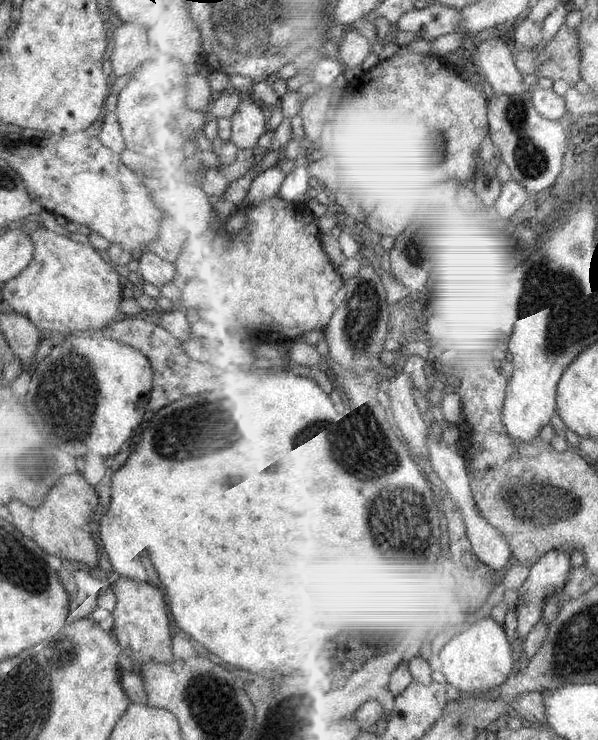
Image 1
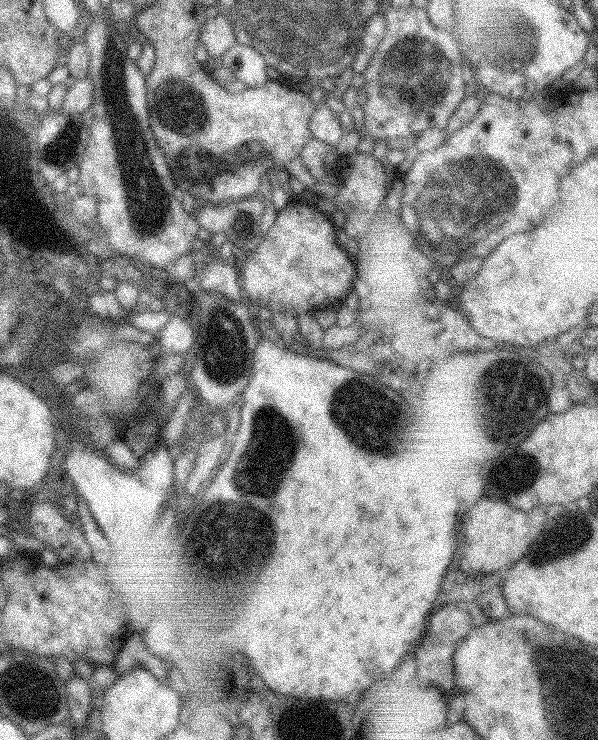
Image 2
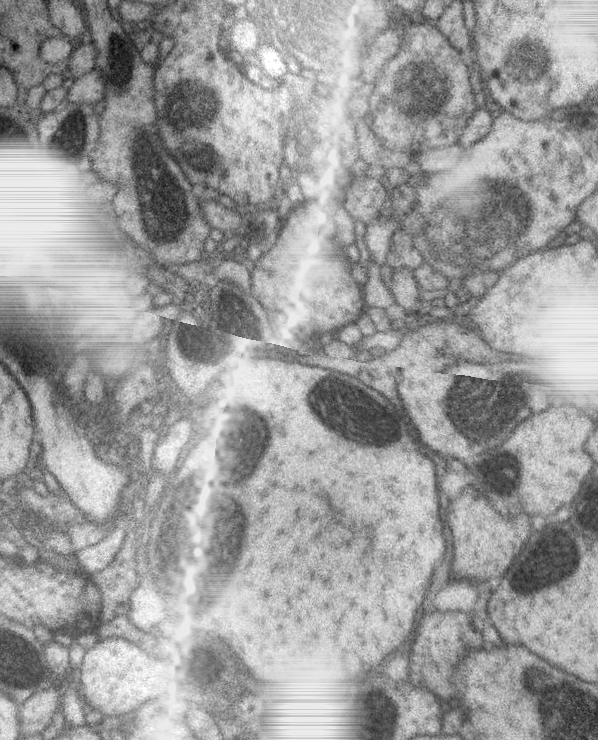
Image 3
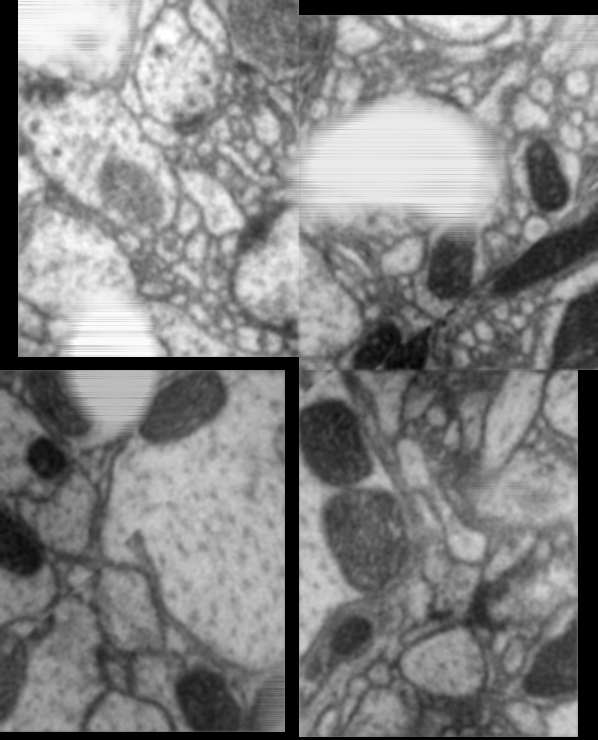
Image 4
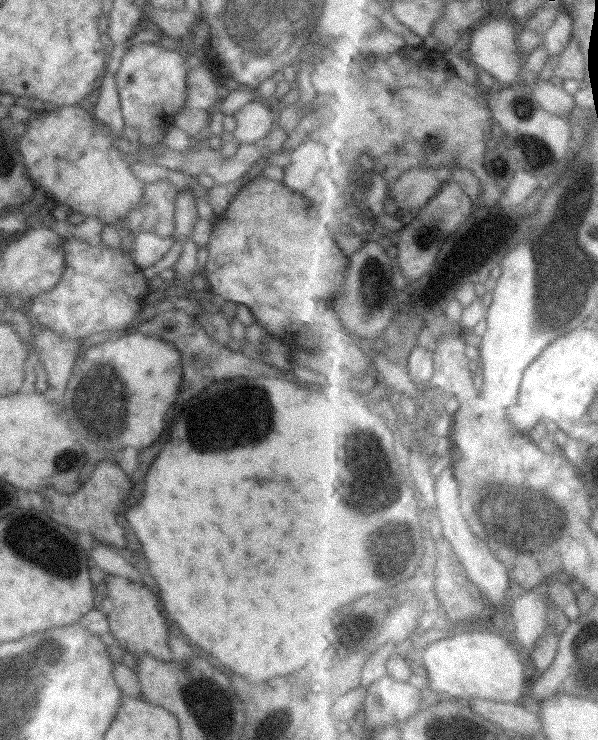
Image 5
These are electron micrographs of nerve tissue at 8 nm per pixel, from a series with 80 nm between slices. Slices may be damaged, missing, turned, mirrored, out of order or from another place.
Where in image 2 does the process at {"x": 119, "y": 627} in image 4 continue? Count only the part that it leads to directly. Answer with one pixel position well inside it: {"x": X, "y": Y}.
{"x": 448, "y": 626}

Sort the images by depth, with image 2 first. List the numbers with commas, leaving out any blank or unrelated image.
2, 3, 4, 1, 5

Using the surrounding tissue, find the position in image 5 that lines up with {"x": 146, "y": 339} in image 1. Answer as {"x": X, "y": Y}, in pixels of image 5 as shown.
{"x": 175, "y": 330}

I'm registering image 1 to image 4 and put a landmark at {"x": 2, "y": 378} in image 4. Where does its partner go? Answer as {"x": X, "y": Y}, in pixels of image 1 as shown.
{"x": 7, "y": 383}

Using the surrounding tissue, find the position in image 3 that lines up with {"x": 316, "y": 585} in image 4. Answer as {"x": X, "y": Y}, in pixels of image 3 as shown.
{"x": 248, "y": 603}

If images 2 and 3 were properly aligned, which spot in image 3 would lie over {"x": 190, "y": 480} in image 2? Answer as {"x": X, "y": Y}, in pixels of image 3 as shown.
{"x": 165, "y": 450}

